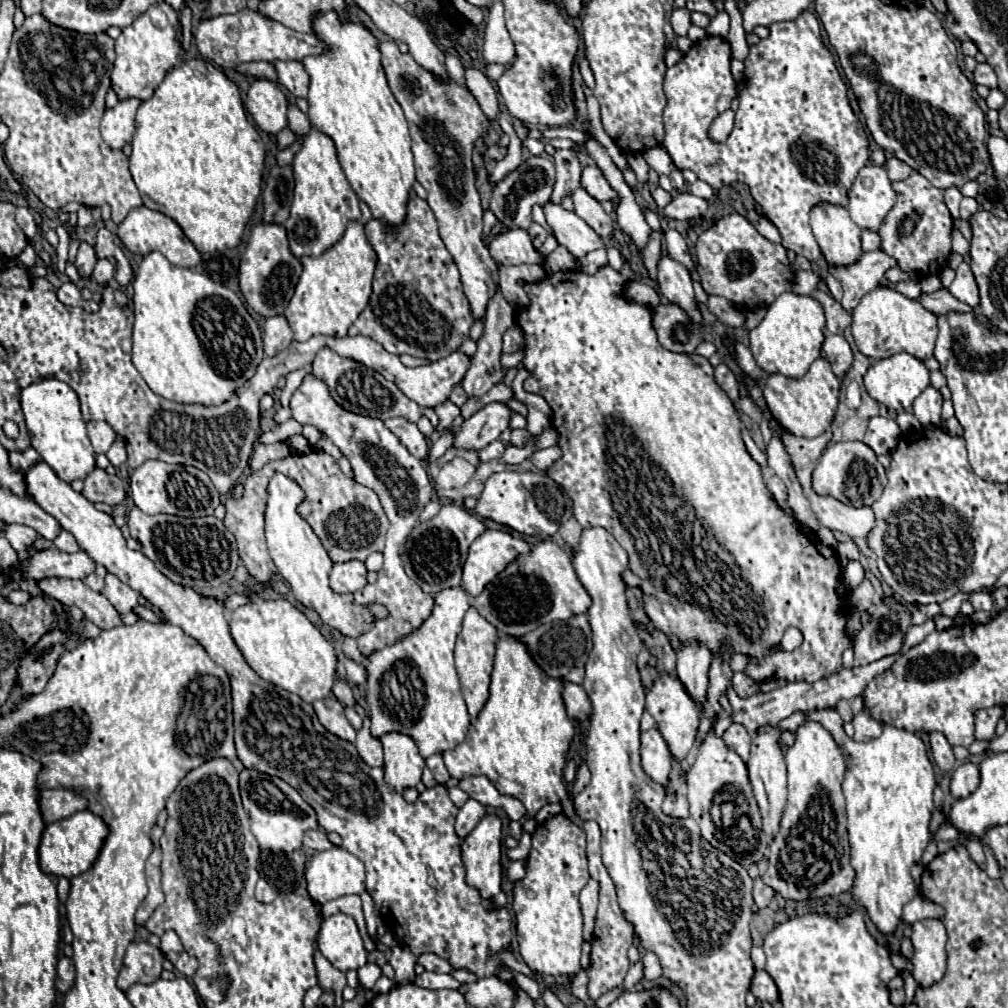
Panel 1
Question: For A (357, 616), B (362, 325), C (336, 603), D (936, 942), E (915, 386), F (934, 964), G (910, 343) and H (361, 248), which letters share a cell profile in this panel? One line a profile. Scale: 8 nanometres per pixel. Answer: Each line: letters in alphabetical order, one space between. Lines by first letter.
A C
B
D F
E
G
H

